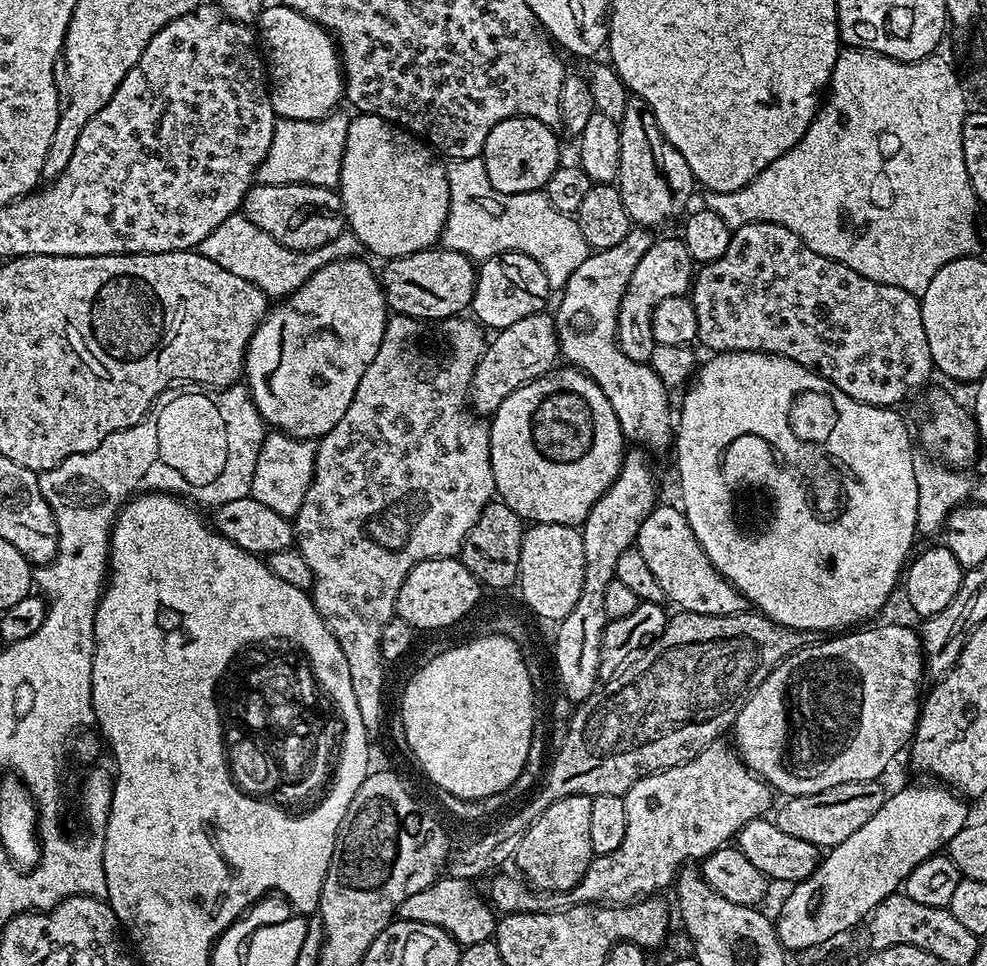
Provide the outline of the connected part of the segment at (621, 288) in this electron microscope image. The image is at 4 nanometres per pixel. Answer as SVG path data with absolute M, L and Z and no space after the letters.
M636 226L628 231L626 238L622 238L622 242L618 242L618 246L593 251L586 258L586 262L582 262L582 266L578 266L578 270L574 270L574 274L570 274L566 286L562 289L561 296L564 297L561 298L556 312L554 311L556 337L560 343L561 357L571 367L585 372L600 387L602 394L606 394L610 406L614 406L614 414L618 418L620 429L624 432L625 441L632 443L633 440L636 443L633 445L639 446L649 453L664 452L667 448L669 451L673 447L674 408L668 405L670 390L664 385L662 378L658 378L658 374L654 374L651 363L631 361L622 352L616 331L618 330L619 304L622 302L623 295L626 294L627 284L630 282L638 262L646 254L646 250L650 250L652 243L654 243L653 233Z

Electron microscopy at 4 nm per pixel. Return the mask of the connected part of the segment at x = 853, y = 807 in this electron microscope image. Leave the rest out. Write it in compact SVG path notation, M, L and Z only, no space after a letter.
M877 780L842 783L818 794L793 796L785 799L774 819L785 834L800 838L819 848L831 848L846 841L864 826L883 806L886 799L883 783Z

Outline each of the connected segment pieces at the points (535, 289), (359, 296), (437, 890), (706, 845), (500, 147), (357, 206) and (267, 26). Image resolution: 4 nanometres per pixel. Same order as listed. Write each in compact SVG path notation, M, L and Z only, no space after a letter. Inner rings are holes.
M504 252L479 265L470 310L483 327L497 332L521 318L543 311L547 294L550 294L548 279L540 264L521 252Z
M364 258L330 262L318 270L292 295L283 297L277 306L269 307L264 320L254 330L244 355L244 376L246 387L252 393L252 401L265 425L285 432L287 436L297 436L300 440L315 441L326 435L338 418L346 414L354 390L366 366L374 362L374 354L382 346L382 334L388 325L390 309L384 301L384 290L380 287L380 277Z
M447 874L441 875L430 886L426 886L426 890L418 890L418 894L410 894L410 898L402 902L398 910L399 919L438 926L446 930L446 934L450 934L461 946L493 939L496 934L497 913L491 903L481 893L480 897L472 887L469 881Z
M731 747L729 748L704 748L701 752L699 749L691 758L685 759L683 762L677 762L673 768L653 772L652 775L644 776L638 782L634 782L634 786L630 786L630 790L623 795L624 805L626 806L626 838L622 842L622 846L618 846L618 850L610 850L610 854L593 855L586 874L566 893L567 903L569 905L623 906L641 898L651 897L653 894L659 893L656 892L659 888L664 888L667 884L669 887L675 881L677 871L681 866L687 865L689 862L703 861L705 856L709 856L714 850L727 845L736 833L742 830L742 826L746 826L746 822L761 819L767 813L764 811L772 804L773 789L769 788L759 776L750 774L748 767L744 765L739 755Z
M511 116L498 122L498 126L486 134L482 153L490 186L502 194L541 191L547 185L550 174L554 174L554 170L562 163L556 135L553 129L547 128L532 116Z
M356 114L349 119L338 191L347 227L367 251L369 248L374 255L383 258L409 256L433 247L441 239L448 217L450 190L445 165L435 164L432 156L433 149L425 141L393 124L391 120L367 114Z
M279 2L269 3L260 9L258 40L266 57L266 75L270 85L272 108L281 120L321 120L337 111L339 100L344 96L344 73L340 66L340 53L333 33L323 24L304 17Z

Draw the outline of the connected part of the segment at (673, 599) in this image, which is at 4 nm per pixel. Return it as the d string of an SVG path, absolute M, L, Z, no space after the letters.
M661 503L653 508L636 535L635 548L642 554L650 574L662 586L665 601L682 612L706 614L707 616L735 616L744 611L740 599L744 595L729 580L725 580L714 565L706 558L698 538L694 538L694 530L690 530L690 522L686 522L683 511L679 507Z

